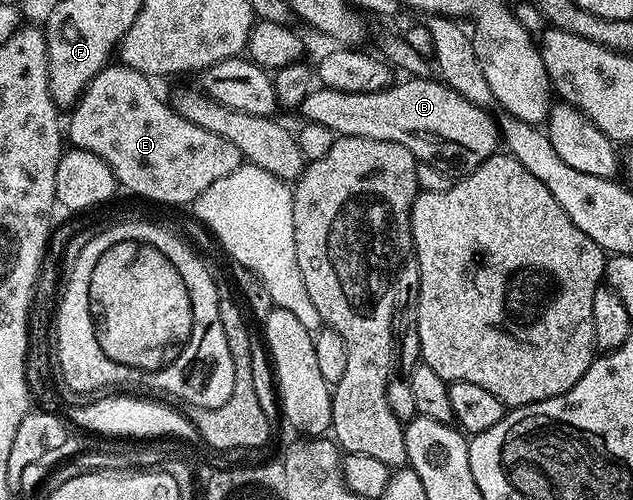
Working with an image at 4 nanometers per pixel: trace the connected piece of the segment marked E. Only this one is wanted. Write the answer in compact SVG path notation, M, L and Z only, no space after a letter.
M111 63L95 75L82 93L78 104L68 113L68 141L75 149L92 151L100 155L112 171L123 190L135 193L138 197L147 197L150 201L159 201L162 205L189 206L201 193L208 191L216 179L232 175L244 164L241 151L228 139L188 123L174 110L173 104L161 101L158 97L146 93L142 97L144 76L138 70L121 63Z

